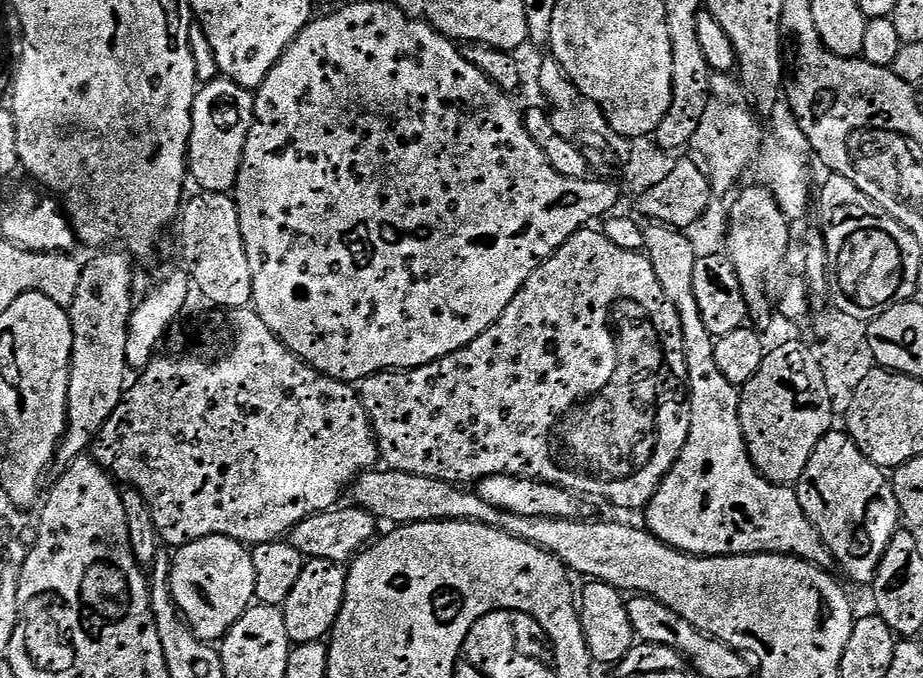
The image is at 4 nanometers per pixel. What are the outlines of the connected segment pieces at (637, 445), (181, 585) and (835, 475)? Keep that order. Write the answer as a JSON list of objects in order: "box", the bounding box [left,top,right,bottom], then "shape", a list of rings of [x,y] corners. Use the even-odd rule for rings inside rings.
[{"box":[358,226,688,510],"shape":[[[585,226],[566,243],[559,245],[538,266],[538,270],[528,275],[499,318],[465,348],[417,368],[375,372],[359,381],[358,395],[376,436],[376,451],[391,471],[449,482],[479,482],[485,476],[518,476],[545,484],[558,484],[576,494],[584,494],[589,488],[594,495],[620,508],[640,510],[647,505],[653,489],[662,479],[661,473],[665,471],[666,464],[660,460],[652,460],[648,464],[644,456],[650,455],[656,448],[660,452],[672,453],[679,449],[688,430],[687,419],[682,415],[686,396],[683,391],[676,392],[680,376],[676,373],[675,363],[668,359],[665,364],[660,364],[660,358],[666,353],[660,349],[660,340],[652,340],[652,336],[658,335],[652,332],[652,328],[659,326],[659,319],[643,321],[644,332],[648,332],[648,348],[652,348],[652,356],[658,358],[656,368],[652,368],[652,372],[632,372],[632,368],[624,368],[624,320],[628,320],[628,324],[637,320],[633,315],[635,298],[624,295],[631,288],[655,289],[656,275],[647,255],[610,242],[603,231],[596,229],[595,232],[594,229]],[[640,380],[644,380],[644,384],[640,384]],[[606,392],[628,392],[628,408],[658,408],[658,414],[654,414],[652,438],[644,434],[636,436],[628,424],[614,422],[614,428],[598,428],[598,435],[594,434],[594,442],[590,442],[590,446],[583,442],[570,446],[568,440],[566,450],[554,450],[557,437],[552,431],[556,423],[563,416],[570,415],[576,404],[583,400],[599,401]],[[623,456],[640,457],[620,461]],[[631,472],[636,477],[623,480],[623,476]]]},{"box":[168,536,256,642],"shape":[[[207,536],[175,549],[173,560],[170,560],[168,588],[172,591],[172,601],[184,618],[196,639],[205,642],[223,641],[226,633],[242,618],[247,608],[253,607],[256,600],[254,586],[254,562],[252,553],[245,545],[225,536]]]},{"box":[795,430,898,585],"shape":[[[829,430],[804,463],[795,489],[806,518],[818,530],[832,559],[844,567],[852,580],[871,585],[877,571],[877,557],[872,557],[892,536],[898,524],[896,496],[892,493],[885,469],[866,458],[847,431]]]}]

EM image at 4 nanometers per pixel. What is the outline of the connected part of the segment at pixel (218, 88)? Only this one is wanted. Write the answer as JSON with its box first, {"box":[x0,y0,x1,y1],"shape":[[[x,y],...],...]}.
{"box":[187,78,255,193],"shape":[[[227,78],[212,80],[197,91],[192,103],[192,129],[188,139],[187,175],[202,192],[231,193],[236,187],[246,138],[250,134],[255,95]]]}

